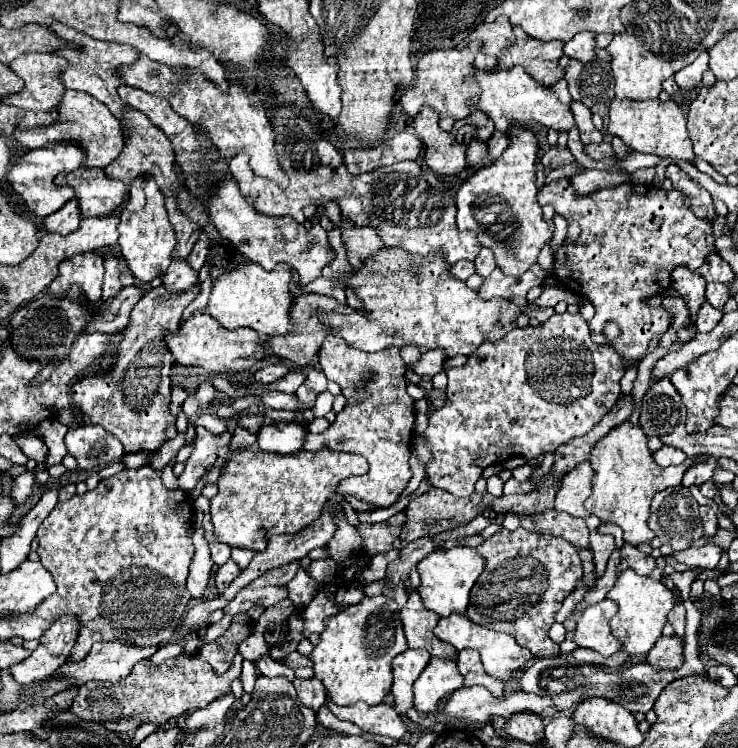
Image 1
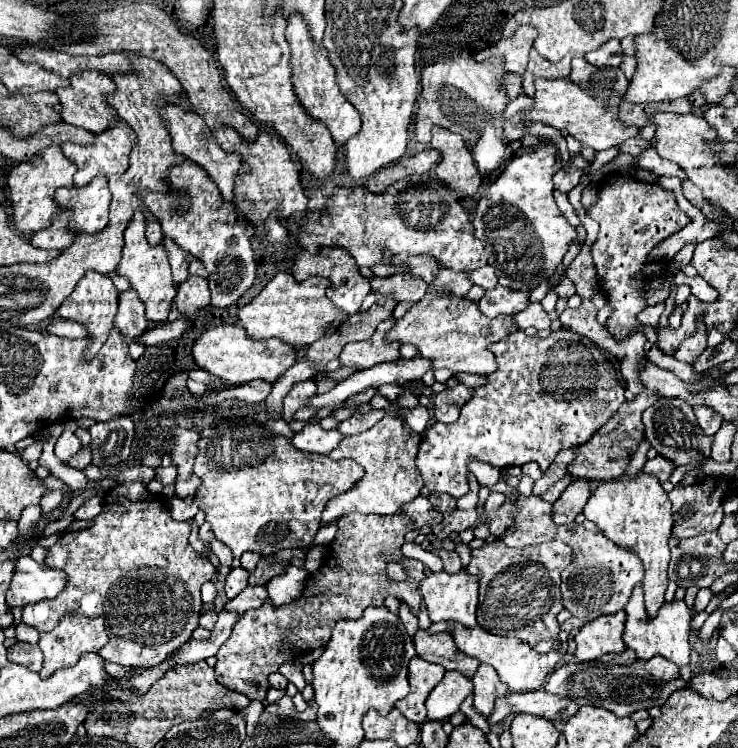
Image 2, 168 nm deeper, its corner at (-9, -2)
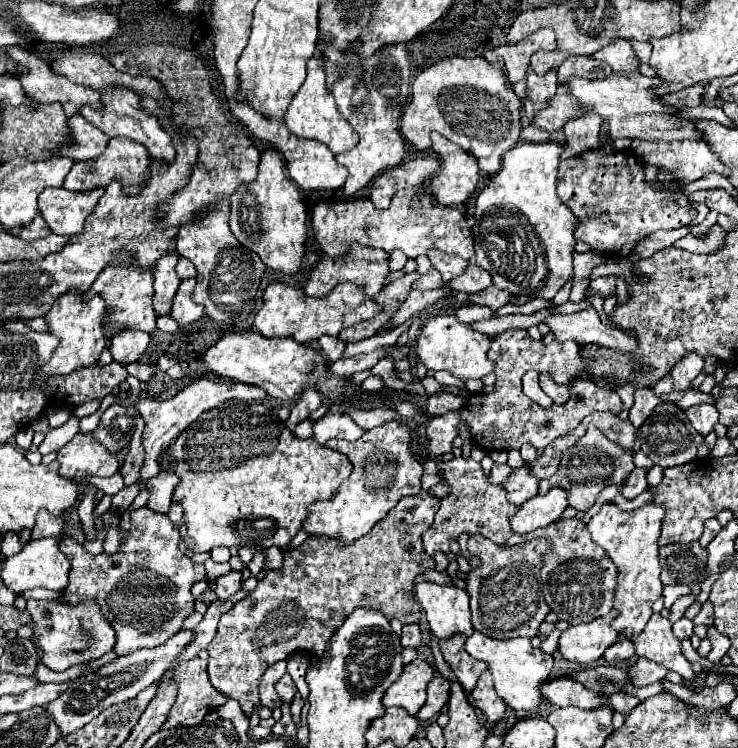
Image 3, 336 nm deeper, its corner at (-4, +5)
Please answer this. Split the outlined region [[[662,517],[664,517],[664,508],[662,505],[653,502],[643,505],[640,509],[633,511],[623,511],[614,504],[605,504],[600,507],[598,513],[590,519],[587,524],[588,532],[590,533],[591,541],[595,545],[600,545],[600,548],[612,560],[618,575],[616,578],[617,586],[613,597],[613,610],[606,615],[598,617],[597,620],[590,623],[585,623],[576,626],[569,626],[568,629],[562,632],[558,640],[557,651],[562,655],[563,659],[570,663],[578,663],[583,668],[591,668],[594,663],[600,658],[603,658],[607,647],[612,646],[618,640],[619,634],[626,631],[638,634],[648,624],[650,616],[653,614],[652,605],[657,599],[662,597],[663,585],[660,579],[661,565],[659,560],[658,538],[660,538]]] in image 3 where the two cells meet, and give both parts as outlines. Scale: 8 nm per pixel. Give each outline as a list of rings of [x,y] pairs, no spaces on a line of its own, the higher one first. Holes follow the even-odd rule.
[[[653,502],[640,509],[623,511],[614,504],[605,504],[587,524],[591,541],[612,560],[618,575],[613,597],[613,610],[616,612],[611,626],[618,634],[626,631],[638,634],[648,624],[653,614],[652,605],[662,597],[663,585],[660,579],[658,538],[660,538],[664,508]]]
[[[611,610],[590,623],[569,626],[560,635],[558,653],[570,663],[591,668],[594,663],[603,658],[607,647],[618,640],[619,634],[611,626],[615,616],[615,610]]]

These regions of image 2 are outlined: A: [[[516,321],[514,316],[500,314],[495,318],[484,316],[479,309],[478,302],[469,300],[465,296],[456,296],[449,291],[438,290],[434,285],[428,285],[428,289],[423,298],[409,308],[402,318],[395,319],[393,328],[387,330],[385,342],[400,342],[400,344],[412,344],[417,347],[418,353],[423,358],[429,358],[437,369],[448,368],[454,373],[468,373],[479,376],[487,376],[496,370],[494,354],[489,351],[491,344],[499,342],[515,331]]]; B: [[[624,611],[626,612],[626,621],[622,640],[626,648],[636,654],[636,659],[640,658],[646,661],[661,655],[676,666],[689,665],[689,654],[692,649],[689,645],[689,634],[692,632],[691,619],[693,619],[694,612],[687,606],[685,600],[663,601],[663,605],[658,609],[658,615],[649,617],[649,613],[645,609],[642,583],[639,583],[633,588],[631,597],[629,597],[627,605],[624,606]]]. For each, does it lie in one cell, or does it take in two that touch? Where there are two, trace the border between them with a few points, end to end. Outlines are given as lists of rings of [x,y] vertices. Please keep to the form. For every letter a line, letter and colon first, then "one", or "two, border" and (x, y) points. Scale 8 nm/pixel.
A: one
B: one

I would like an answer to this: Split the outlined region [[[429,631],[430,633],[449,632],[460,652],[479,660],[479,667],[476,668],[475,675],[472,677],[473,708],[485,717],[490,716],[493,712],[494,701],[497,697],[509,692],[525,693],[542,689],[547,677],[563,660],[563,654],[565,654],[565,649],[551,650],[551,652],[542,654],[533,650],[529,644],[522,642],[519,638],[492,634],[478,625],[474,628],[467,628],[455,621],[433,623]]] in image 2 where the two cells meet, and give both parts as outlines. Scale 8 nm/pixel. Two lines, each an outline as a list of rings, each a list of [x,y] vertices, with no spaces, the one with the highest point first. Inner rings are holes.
[[[455,621],[433,623],[429,631],[430,633],[449,632],[460,652],[479,660],[479,663],[491,665],[497,671],[499,680],[504,682],[508,687],[508,691],[512,693],[525,693],[542,689],[547,677],[556,668],[555,666],[563,660],[563,654],[565,654],[565,649],[560,651],[551,650],[551,652],[542,654],[533,650],[529,644],[522,642],[519,638],[492,634],[478,625],[474,628],[467,628],[463,624],[455,623]]]
[[[480,663],[476,668],[472,682],[473,708],[485,717],[493,712],[495,698],[509,693],[507,685],[499,680],[497,671],[486,663]]]

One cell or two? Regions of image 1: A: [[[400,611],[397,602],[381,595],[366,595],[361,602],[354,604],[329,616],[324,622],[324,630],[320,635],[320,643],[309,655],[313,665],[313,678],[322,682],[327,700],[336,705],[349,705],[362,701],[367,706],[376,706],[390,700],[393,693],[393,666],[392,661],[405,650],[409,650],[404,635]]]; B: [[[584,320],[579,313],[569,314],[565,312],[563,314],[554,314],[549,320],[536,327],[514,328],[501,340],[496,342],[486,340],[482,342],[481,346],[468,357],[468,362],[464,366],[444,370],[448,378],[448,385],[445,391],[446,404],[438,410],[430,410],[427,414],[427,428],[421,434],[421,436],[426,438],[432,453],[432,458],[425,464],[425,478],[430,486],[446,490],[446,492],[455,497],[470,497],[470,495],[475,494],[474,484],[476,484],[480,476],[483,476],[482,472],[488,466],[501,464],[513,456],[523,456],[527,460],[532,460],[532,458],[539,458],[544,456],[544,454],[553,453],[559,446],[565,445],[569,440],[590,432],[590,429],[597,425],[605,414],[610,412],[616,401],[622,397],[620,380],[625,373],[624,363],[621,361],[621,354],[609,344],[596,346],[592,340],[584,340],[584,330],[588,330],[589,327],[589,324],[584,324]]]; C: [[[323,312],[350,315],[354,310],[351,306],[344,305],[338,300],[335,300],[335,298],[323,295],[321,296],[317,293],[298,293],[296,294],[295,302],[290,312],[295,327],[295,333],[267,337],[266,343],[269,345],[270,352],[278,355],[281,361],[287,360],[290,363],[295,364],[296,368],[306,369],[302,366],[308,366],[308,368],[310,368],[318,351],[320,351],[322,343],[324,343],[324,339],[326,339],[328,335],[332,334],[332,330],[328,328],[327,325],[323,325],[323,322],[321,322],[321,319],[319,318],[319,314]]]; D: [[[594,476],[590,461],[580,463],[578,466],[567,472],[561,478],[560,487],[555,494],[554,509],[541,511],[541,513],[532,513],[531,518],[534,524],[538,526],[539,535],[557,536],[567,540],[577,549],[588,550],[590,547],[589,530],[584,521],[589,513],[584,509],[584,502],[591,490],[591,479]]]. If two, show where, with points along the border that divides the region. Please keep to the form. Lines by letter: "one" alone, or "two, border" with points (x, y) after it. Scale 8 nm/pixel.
A: one
B: one
C: one
D: two, border (554, 509), (566, 511), (584, 519)

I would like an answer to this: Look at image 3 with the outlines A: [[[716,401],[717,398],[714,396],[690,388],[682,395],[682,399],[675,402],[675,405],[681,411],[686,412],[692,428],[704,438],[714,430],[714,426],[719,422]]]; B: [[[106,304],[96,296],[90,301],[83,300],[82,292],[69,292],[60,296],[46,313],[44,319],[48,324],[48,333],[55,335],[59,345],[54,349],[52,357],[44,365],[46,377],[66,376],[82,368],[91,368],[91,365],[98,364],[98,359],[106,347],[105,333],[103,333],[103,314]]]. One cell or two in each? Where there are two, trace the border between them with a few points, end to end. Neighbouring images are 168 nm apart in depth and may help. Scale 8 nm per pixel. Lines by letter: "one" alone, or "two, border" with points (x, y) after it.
A: two, border (714, 404), (702, 402), (690, 406), (685, 411)
B: one

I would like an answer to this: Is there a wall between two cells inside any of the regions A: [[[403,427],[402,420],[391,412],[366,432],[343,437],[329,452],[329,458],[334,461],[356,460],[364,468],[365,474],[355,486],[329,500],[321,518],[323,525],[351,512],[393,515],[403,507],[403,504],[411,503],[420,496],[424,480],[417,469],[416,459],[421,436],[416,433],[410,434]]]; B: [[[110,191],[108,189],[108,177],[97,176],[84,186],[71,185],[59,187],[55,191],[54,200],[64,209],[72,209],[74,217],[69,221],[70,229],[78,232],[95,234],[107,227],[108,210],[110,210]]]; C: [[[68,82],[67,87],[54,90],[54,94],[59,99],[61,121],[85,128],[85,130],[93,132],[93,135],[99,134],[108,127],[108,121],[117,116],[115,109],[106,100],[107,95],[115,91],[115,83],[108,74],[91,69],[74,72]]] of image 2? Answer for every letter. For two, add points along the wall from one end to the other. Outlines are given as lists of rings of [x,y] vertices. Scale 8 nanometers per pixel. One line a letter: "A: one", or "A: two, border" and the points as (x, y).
A: one
B: one
C: one

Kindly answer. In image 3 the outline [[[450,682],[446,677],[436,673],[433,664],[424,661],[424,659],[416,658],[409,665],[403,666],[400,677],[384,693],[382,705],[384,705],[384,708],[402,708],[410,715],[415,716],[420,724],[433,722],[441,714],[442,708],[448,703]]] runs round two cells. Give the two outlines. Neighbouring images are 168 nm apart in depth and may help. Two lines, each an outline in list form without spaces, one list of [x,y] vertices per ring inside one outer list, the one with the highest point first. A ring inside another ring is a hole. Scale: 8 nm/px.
[[[416,658],[409,665],[403,666],[400,677],[384,693],[382,705],[384,708],[399,707],[415,716],[426,702],[426,688],[435,674],[433,664]]]
[[[436,673],[430,683],[428,683],[426,702],[424,702],[424,706],[415,715],[420,724],[433,722],[441,714],[440,711],[448,703],[450,682],[446,677]]]

